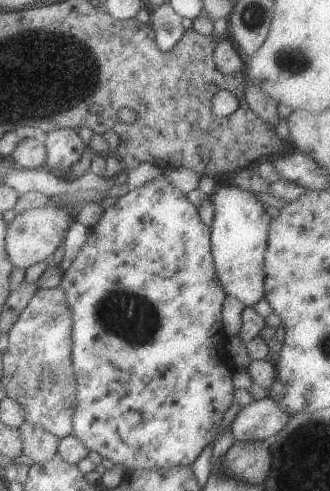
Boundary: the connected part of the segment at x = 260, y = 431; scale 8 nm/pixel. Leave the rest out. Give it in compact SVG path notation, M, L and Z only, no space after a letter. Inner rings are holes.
M264 397L242 407L231 422L236 441L266 441L290 420L289 410L274 397Z

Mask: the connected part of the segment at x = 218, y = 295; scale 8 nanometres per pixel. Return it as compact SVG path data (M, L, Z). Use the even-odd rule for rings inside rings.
M164 175L128 191L103 212L98 226L88 232L86 243L64 273L60 288L66 295L73 320L72 362L78 394L72 435L76 435L90 451L98 452L102 458L109 458L114 464L124 465L129 471L192 465L219 434L224 413L235 402L236 389L233 385L232 358L227 351L228 334L223 323L223 302L227 294L218 278L213 259L211 228L202 222L199 210Z

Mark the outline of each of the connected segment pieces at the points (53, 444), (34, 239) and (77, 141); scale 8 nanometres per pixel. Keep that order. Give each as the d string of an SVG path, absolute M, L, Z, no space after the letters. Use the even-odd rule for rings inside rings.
M24 421L19 427L24 443L23 453L34 463L43 463L58 454L59 438L43 426Z
M51 204L37 209L28 209L19 212L15 218L7 224L6 250L12 264L18 268L28 268L37 262L51 259L58 247L64 243L64 238L72 224L69 209L60 205Z
M58 129L49 132L44 142L47 150L48 170L59 172L70 169L84 156L86 150L92 151L77 133L77 129Z

